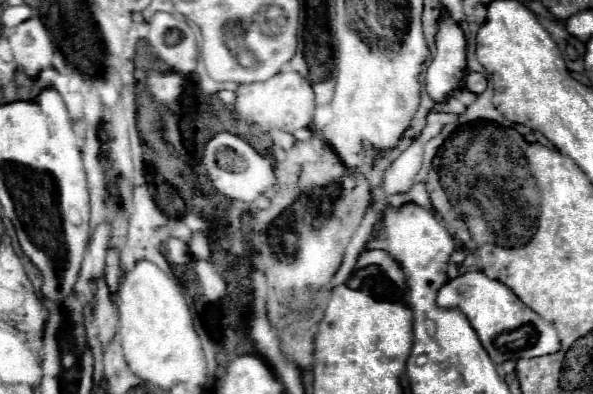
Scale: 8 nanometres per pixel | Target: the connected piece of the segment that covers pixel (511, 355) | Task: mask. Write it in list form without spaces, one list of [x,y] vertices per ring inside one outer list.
[[[464,272],[456,278],[446,280],[436,292],[436,304],[440,308],[456,308],[468,316],[494,364],[546,356],[560,350],[560,340],[554,332],[554,326],[546,324],[536,312],[526,308],[502,282],[490,280],[482,272]]]

